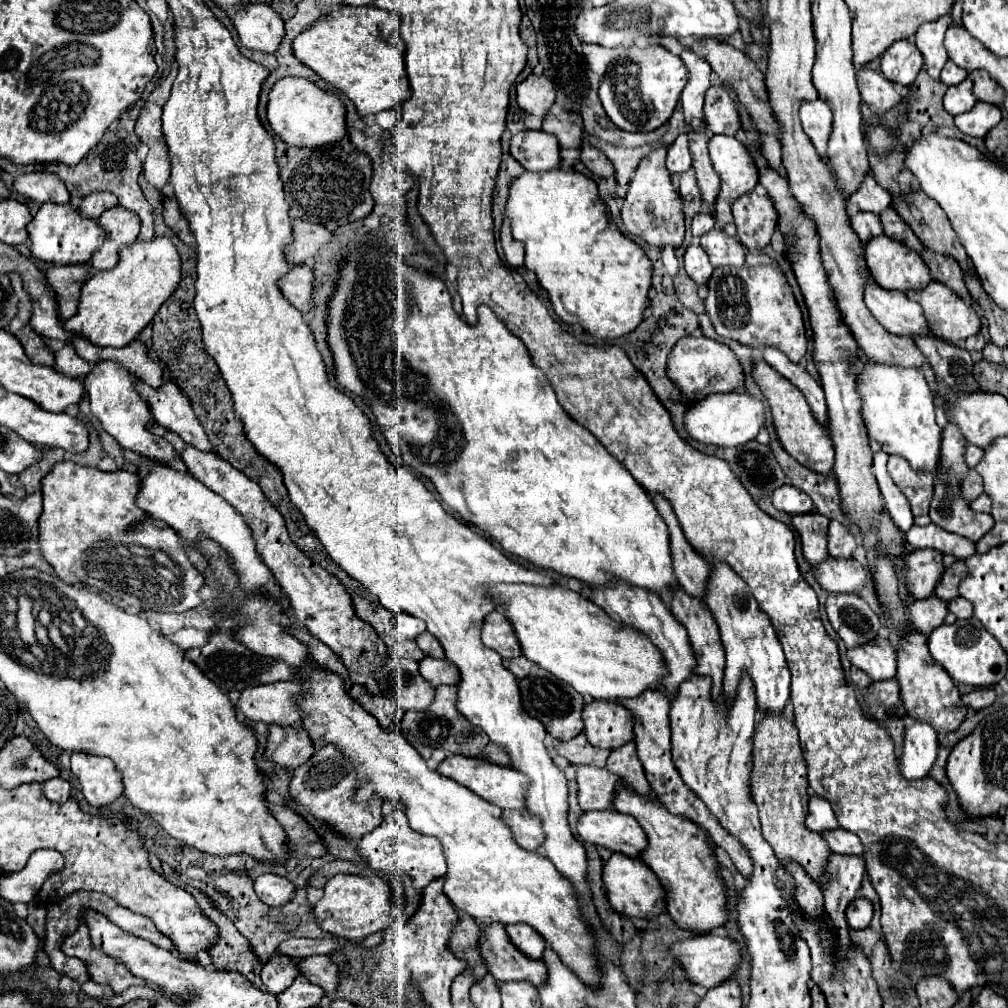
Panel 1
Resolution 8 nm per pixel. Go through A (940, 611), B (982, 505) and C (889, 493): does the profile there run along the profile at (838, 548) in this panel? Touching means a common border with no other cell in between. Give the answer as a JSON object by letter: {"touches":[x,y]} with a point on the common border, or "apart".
{"A":"apart","B":"apart","C":"apart"}

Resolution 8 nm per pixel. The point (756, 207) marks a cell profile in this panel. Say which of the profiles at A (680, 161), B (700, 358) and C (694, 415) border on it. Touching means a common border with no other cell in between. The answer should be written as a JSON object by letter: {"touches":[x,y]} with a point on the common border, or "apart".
{"A":"apart","B":"apart","C":"apart"}

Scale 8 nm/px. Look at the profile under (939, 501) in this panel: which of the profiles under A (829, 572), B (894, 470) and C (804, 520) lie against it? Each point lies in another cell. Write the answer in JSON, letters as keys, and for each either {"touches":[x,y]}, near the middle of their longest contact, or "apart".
{"A":"apart","B":{"touches":[931,496]},"C":"apart"}

